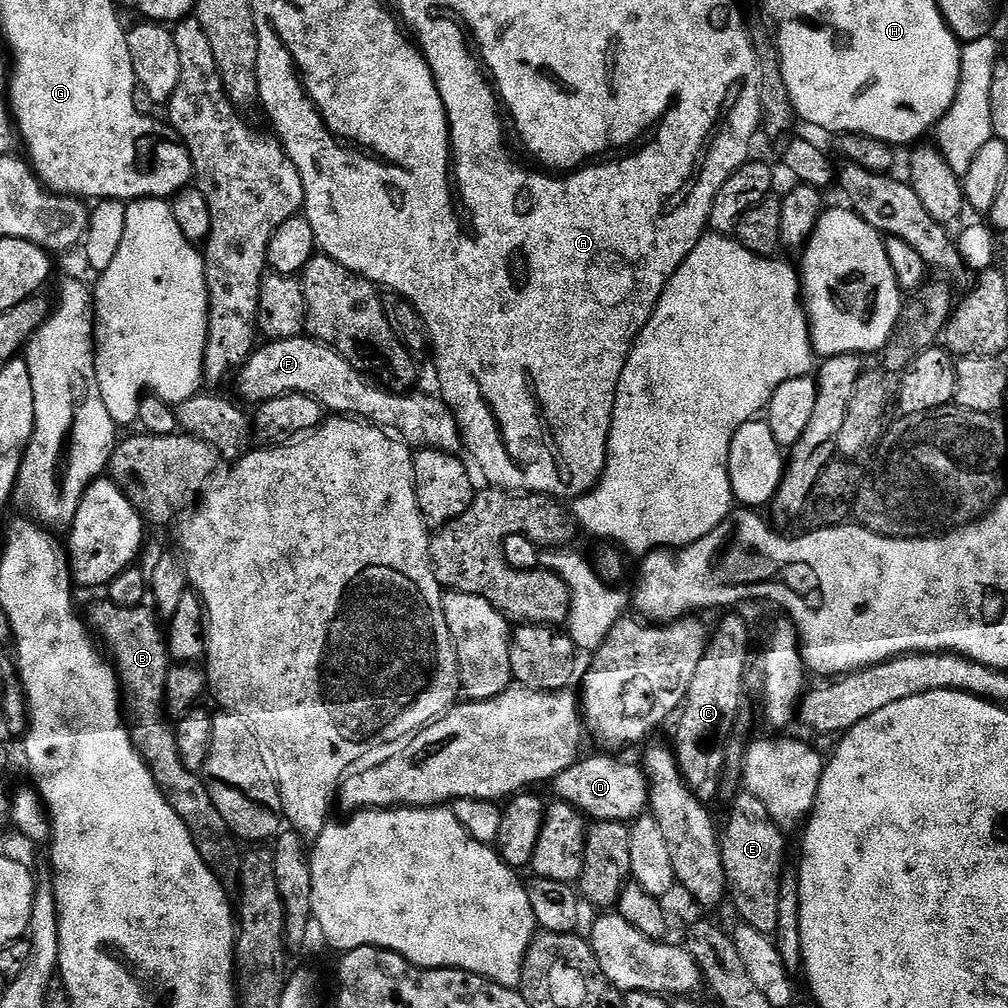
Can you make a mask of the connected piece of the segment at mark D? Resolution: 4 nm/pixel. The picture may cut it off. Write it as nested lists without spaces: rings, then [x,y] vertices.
[[[612,754],[588,756],[566,766],[550,782],[550,788],[557,801],[569,804],[580,811],[581,816],[595,822],[618,822],[628,824],[645,815],[648,808],[648,777],[639,763],[627,764]]]

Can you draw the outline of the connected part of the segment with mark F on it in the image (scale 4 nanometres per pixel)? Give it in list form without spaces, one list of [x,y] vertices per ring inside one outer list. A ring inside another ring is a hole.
[[[307,335],[286,338],[285,340],[268,340],[261,343],[253,351],[252,357],[236,373],[234,377],[235,384],[236,392],[241,396],[239,399],[245,405],[259,406],[267,400],[273,400],[286,394],[306,394],[317,400],[320,407],[329,413],[343,414],[349,418],[355,418],[361,422],[383,428],[395,439],[407,444],[409,449],[433,448],[439,452],[456,454],[462,448],[460,426],[453,419],[452,412],[449,411],[443,400],[435,395],[432,395],[433,397],[423,396],[422,393],[416,392],[417,390],[409,391],[407,394],[387,391],[373,383],[369,377],[360,375],[358,370],[354,370],[354,366],[350,366],[350,362],[346,362],[346,358],[342,358],[337,354],[335,348],[330,348],[327,344],[321,344],[319,340],[309,338]]]

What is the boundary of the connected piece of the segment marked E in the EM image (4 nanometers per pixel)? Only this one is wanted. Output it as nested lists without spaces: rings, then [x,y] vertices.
[[[741,791],[731,804],[728,825],[725,828],[723,825],[720,841],[720,857],[724,863],[724,878],[730,889],[730,900],[736,903],[736,912],[743,923],[754,926],[754,930],[759,932],[772,934],[778,926],[778,898],[782,873],[785,871],[786,836],[772,820],[766,806],[747,791]]]

